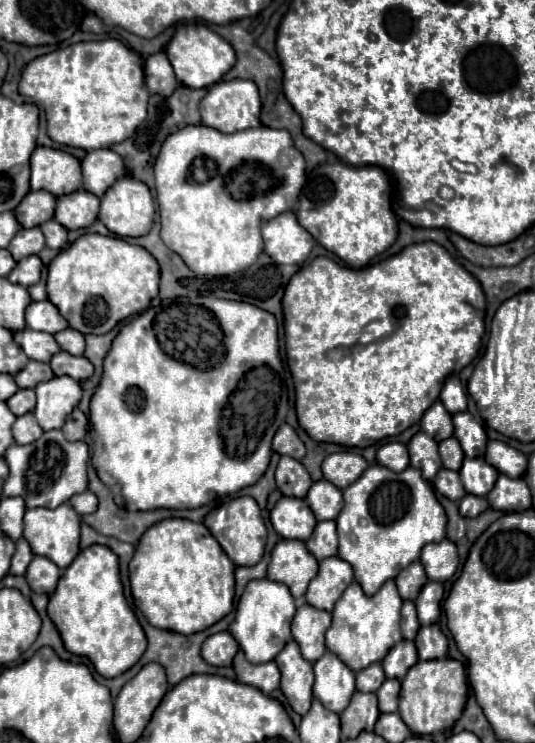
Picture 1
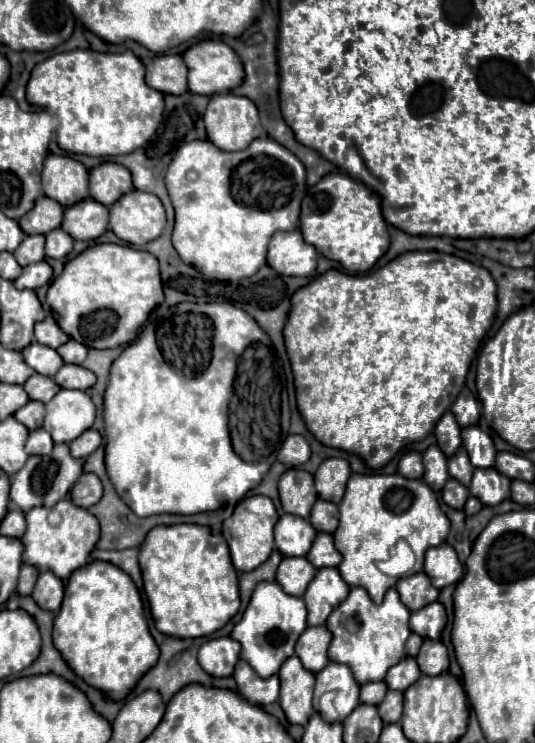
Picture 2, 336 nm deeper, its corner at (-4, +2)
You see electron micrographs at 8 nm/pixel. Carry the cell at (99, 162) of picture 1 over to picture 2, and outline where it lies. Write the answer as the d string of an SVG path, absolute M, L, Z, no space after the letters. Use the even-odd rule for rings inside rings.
M103 163L95 169L91 169L91 179L89 179L89 195L103 203L105 207L111 207L115 199L125 195L127 191L133 189L131 183L131 173L119 165L119 163Z

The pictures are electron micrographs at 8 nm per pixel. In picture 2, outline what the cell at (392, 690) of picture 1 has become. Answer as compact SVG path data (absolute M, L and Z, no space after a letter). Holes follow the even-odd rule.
M387 691L385 699L381 705L377 705L379 717L383 723L397 723L401 719L401 709L403 709L403 693L401 691Z

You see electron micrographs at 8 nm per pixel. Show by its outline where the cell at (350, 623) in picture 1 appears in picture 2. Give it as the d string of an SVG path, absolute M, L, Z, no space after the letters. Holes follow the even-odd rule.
M353 587L347 599L329 615L325 627L331 631L329 659L347 663L359 685L383 679L383 675L405 657L405 641L411 635L409 609L401 603L397 589L389 589L383 603L375 605L363 587Z

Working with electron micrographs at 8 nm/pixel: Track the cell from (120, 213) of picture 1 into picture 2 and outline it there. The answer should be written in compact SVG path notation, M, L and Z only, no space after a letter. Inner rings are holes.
M135 189L123 195L109 211L109 229L133 245L145 245L157 239L165 227L165 209L153 193Z

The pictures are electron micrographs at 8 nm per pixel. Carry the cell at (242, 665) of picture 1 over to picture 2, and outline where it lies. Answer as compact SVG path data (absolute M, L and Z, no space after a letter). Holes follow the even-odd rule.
M239 659L239 663L235 665L235 673L233 679L237 683L239 693L255 705L267 705L277 701L279 697L279 677L273 675L269 679L261 679L255 675L255 671L249 667L247 661Z

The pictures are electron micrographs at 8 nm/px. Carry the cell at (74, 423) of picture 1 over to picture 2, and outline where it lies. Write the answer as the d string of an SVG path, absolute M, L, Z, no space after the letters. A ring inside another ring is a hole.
M87 429L79 439L69 445L69 451L75 459L87 459L103 443L101 435L95 429Z

